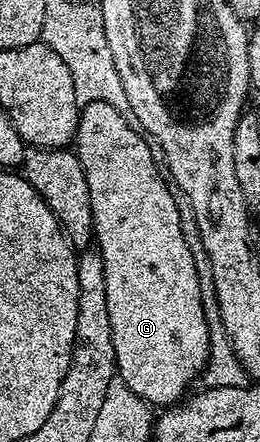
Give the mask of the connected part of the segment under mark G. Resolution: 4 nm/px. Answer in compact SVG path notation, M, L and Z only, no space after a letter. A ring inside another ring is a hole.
M92 102L80 110L77 119L75 152L79 163L83 167L83 175L87 175L87 191L91 191L93 232L96 248L103 259L103 275L107 283L107 315L111 315L111 331L115 343L117 373L120 375L121 380L131 387L131 391L135 391L135 395L139 395L149 402L150 406L158 407L157 405L161 405L160 407L168 407L178 404L190 392L189 384L196 377L198 380L202 376L209 358L209 332L207 331L207 319L203 315L203 303L199 291L199 279L195 271L195 259L187 247L187 239L183 239L183 227L179 227L179 207L175 207L175 200L172 199L171 192L168 190L170 182L167 180L162 166L152 159L149 141L138 132L134 122L122 110L116 109L109 103Z

